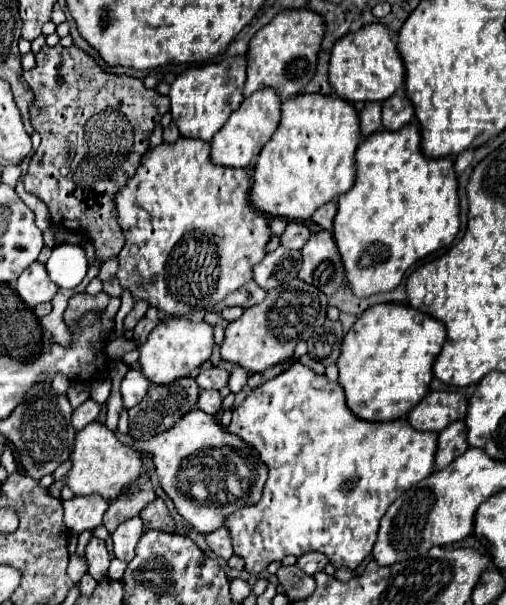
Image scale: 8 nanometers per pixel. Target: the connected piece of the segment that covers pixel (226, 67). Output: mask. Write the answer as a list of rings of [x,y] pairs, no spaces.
[[[233,57],[221,63],[189,67],[187,71],[183,71],[169,89],[171,117],[179,127],[181,137],[211,141],[213,135],[225,125],[229,115],[237,111],[237,107],[241,105],[243,81],[245,81],[245,57]]]

